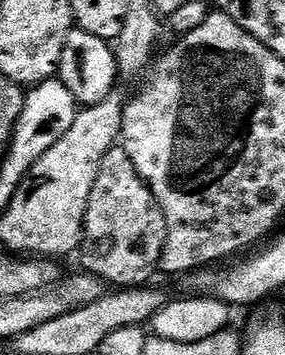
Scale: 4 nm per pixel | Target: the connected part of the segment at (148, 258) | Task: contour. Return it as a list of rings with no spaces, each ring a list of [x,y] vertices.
[[[123,146],[109,150],[106,158],[102,158],[94,190],[90,190],[84,239],[78,249],[79,267],[120,290],[147,285],[151,281],[148,279],[160,272],[167,233],[162,206],[158,206],[148,183],[134,170],[130,154],[126,154]]]

